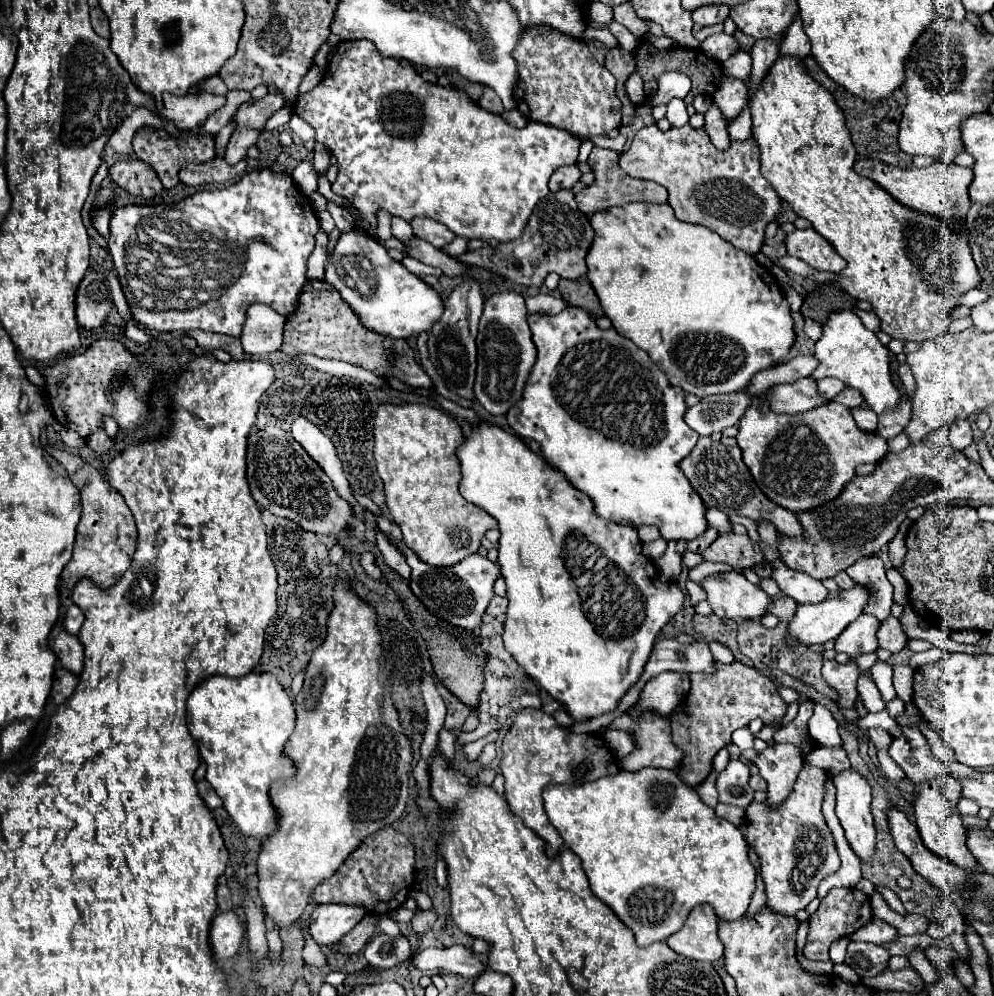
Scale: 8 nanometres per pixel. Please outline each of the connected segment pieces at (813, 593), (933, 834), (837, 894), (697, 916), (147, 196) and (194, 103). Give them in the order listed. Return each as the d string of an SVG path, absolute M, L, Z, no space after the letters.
M780 558L772 560L774 574L772 578L778 582L780 590L796 600L796 604L816 604L828 598L828 590L820 580L814 580L810 574L790 570Z
M940 776L936 780L930 780L930 782L922 782L918 786L918 800L914 804L914 814L916 814L916 826L918 826L918 832L922 836L922 842L928 850L940 854L942 858L950 860L952 864L968 870L968 872L974 872L978 870L978 860L972 856L972 852L968 850L966 846L966 828L962 824L962 816L956 808L958 800L960 800L960 786L958 786L958 780L950 778L950 776Z
M832 888L822 898L818 910L808 920L810 932L808 932L808 940L804 946L804 956L808 960L830 960L828 956L830 944L842 936L850 936L852 932L856 932L870 920L872 920L872 908L870 908L870 898L866 894L858 892L856 888Z
M708 904L692 908L684 926L666 942L674 952L704 962L716 962L724 952L724 946L718 938L718 918Z
M138 158L120 160L110 166L110 180L124 188L128 194L142 200L152 200L154 196L164 194L164 186L154 174L154 170Z
M200 90L198 94L186 94L186 96L164 94L164 108L158 114L174 122L180 130L192 130L194 126L204 124L206 118L214 114L218 108L222 108L224 104L226 104L224 96L216 96L206 90Z

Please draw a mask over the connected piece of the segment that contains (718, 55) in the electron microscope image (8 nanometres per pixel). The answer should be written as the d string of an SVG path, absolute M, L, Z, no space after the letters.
M722 32L722 34L714 34L714 36L708 36L706 40L702 40L700 48L706 52L707 56L722 63L738 50L738 42L736 42L736 38Z

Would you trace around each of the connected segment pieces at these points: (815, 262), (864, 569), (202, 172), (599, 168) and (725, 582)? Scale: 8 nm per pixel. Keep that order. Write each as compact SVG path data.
M814 228L794 230L786 236L786 248L790 256L796 256L816 270L840 272L846 268L846 260L834 250L834 246L822 238Z
M878 556L860 558L852 566L846 568L846 574L860 586L868 590L868 602L864 606L866 614L876 616L880 622L890 614L892 606L892 592L894 586L888 582L884 564Z
M212 158L204 164L188 164L180 170L180 180L188 186L204 186L204 184L226 184L246 174L248 162L240 160L238 164L230 166L224 158Z
M594 148L590 158L588 158L588 166L594 172L594 182L590 186L586 186L580 194L576 194L576 202L578 208L584 214L594 214L612 206L624 206L628 202L652 202L652 204L666 204L668 200L668 192L664 186L654 184L650 180L636 180L632 176L628 176L624 170L620 170L618 166L618 152L614 150L606 150L606 148Z
M736 570L714 574L700 582L700 586L706 590L714 614L722 620L760 620L772 604L772 596Z

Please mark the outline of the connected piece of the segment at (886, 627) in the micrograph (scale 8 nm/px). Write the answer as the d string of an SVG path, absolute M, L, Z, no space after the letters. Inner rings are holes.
M892 614L880 624L878 628L878 646L880 648L886 648L890 652L898 652L906 646L906 634L902 632L900 628L900 622L898 618L894 618Z

